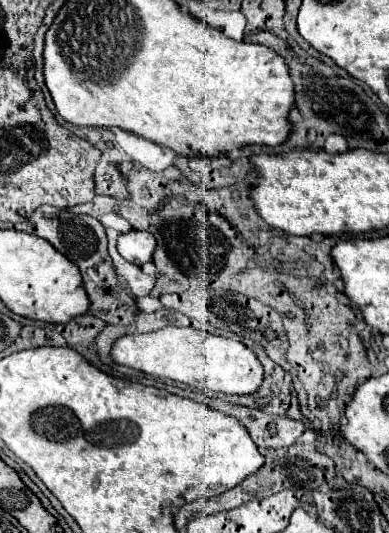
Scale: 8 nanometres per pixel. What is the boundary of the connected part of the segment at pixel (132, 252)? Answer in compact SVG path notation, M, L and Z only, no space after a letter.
M130 230L118 236L118 252L122 254L122 258L126 258L136 266L150 262L154 248L156 248L156 238L150 232Z

